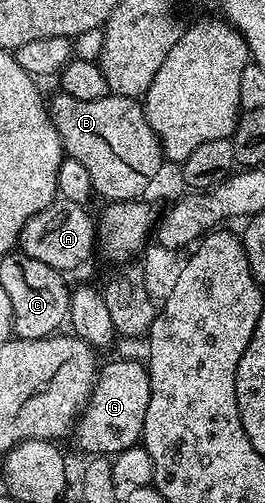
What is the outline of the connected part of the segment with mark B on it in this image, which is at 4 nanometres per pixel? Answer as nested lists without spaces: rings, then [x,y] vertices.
[[[113,92],[105,94],[100,100],[76,100],[76,96],[71,94],[55,94],[55,98],[51,97],[48,102],[50,119],[60,136],[63,151],[72,160],[80,160],[80,164],[88,172],[95,195],[99,199],[106,198],[107,203],[141,199],[145,195],[142,193],[153,184],[154,177],[164,167],[162,145],[156,132],[152,132],[152,124],[148,124],[143,103],[139,99]]]

